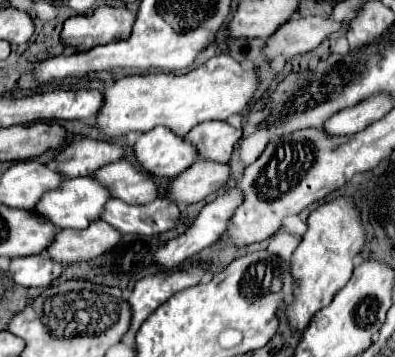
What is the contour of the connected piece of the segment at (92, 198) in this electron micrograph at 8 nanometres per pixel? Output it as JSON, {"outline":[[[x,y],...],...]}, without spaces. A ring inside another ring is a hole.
{"outline":[[[75,177],[75,179],[65,179],[65,185],[61,185],[61,189],[45,193],[45,197],[41,197],[41,201],[37,203],[37,213],[49,217],[49,221],[53,221],[59,229],[85,229],[91,221],[101,217],[105,203],[109,199],[111,199],[111,189],[99,183],[95,177]]]}

